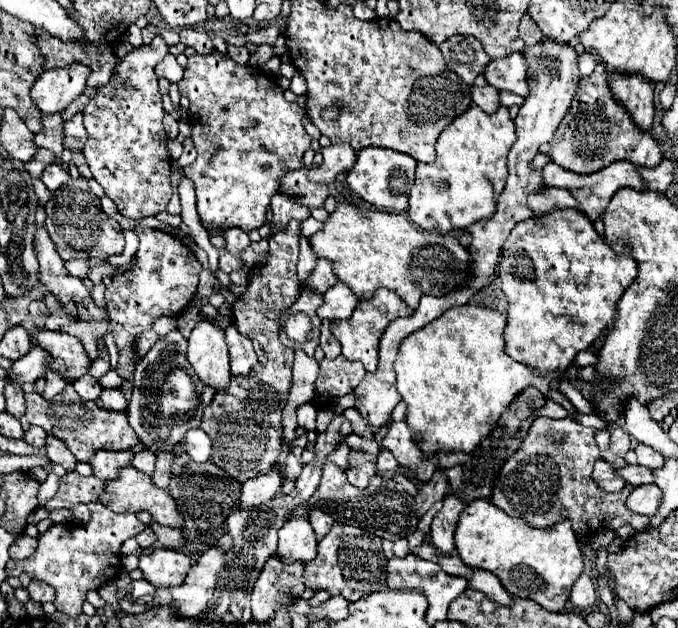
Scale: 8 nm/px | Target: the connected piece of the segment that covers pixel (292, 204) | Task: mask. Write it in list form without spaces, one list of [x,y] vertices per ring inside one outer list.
[[[277,192],[271,198],[271,210],[273,210],[273,220],[271,220],[273,234],[285,230],[291,220],[307,220],[311,216],[307,206],[299,204],[299,200],[291,196],[283,196],[281,192]]]

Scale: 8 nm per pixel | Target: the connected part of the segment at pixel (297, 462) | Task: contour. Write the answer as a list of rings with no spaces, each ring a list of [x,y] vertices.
[[[289,452],[289,466],[285,466],[281,472],[287,476],[287,478],[299,478],[301,476],[301,470],[303,470],[303,462],[301,458],[297,458],[293,452]]]

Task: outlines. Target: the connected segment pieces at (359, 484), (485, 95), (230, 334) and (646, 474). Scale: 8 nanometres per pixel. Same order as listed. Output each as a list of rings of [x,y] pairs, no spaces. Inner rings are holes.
[[[365,462],[361,466],[351,466],[351,470],[347,472],[347,478],[355,488],[367,488],[369,478],[373,474],[375,474],[375,462]]]
[[[473,86],[471,96],[473,96],[473,104],[477,104],[487,114],[493,114],[501,106],[499,104],[499,92],[491,86],[483,86],[483,88]]]
[[[233,324],[225,328],[225,340],[227,340],[229,356],[231,356],[231,372],[235,376],[237,374],[245,376],[257,364],[257,356],[255,356],[251,340],[247,340],[243,334],[239,334]]]
[[[625,466],[625,468],[619,468],[617,474],[631,486],[653,482],[653,472],[645,466]]]

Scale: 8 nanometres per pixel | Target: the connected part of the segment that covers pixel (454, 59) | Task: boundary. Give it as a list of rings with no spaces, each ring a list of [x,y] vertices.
[[[451,36],[439,48],[447,60],[447,66],[467,84],[473,84],[473,80],[483,74],[491,60],[485,54],[483,44],[479,44],[479,40],[473,36]]]

